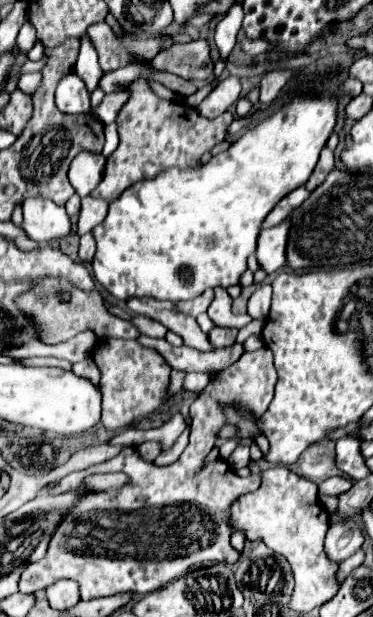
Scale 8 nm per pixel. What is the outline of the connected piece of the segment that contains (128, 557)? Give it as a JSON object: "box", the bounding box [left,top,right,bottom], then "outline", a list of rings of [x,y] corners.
{"box":[20,347,276,599],"outline":[[[262,347],[252,353],[244,353],[234,365],[228,369],[222,369],[216,373],[216,377],[210,379],[206,389],[196,397],[196,401],[190,405],[190,443],[180,455],[178,461],[166,465],[166,467],[156,467],[154,463],[144,461],[134,447],[126,447],[120,455],[114,459],[108,459],[104,463],[92,465],[84,471],[76,471],[66,475],[58,487],[52,493],[62,493],[70,489],[80,489],[82,479],[92,473],[112,473],[112,471],[124,471],[130,475],[130,485],[122,487],[120,491],[110,491],[110,495],[96,493],[84,497],[72,513],[68,513],[68,519],[62,521],[62,525],[56,529],[56,537],[52,537],[50,545],[50,555],[46,555],[38,563],[30,563],[22,577],[20,577],[20,591],[22,593],[36,593],[40,589],[46,589],[58,579],[74,579],[80,583],[80,593],[88,593],[90,599],[100,599],[124,591],[132,593],[150,593],[156,591],[176,577],[184,577],[184,573],[198,563],[206,561],[216,561],[216,563],[236,563],[238,561],[238,551],[230,543],[230,505],[243,494],[253,492],[261,485],[260,473],[251,474],[247,477],[236,475],[236,471],[224,461],[224,459],[214,459],[206,461],[206,455],[214,449],[218,431],[226,425],[226,409],[234,407],[244,407],[252,417],[260,417],[274,395],[274,385],[276,385],[276,369],[272,363],[272,353],[268,347]]]}

